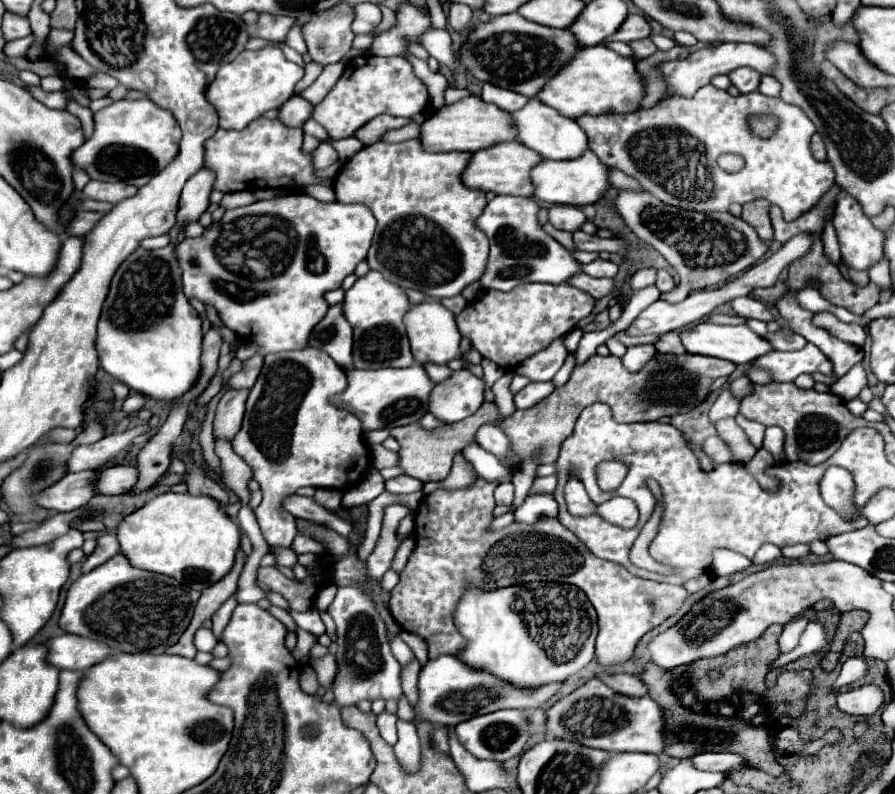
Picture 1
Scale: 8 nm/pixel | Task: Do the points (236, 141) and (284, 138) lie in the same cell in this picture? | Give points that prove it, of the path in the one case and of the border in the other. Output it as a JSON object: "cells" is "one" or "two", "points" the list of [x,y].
{"cells":"one","points":[[250,148],[262,132]]}

